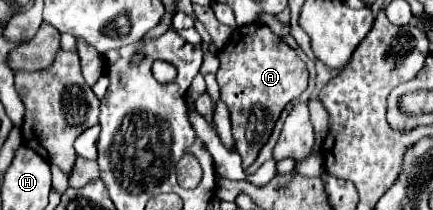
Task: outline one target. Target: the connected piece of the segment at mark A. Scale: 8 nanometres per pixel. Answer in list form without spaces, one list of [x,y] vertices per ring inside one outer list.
[[[258,22],[236,28],[230,42],[218,50],[218,60],[220,68],[216,78],[220,86],[220,100],[228,106],[236,152],[242,156],[244,168],[248,168],[272,134],[284,106],[306,90],[308,70],[280,36]]]

